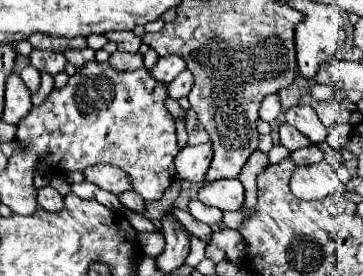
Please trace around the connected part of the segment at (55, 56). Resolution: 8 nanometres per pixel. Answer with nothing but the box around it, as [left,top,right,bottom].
[31,49,67,75]

